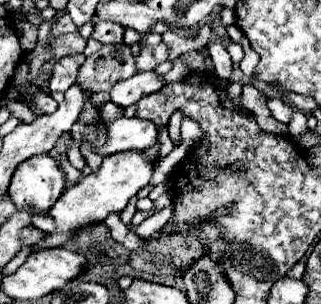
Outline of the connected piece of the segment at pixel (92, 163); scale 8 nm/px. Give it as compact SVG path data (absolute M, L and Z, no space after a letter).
M82 144L80 146L80 150L86 159L87 165L91 168L91 170L93 172L97 171L103 161L103 157L94 153L92 148L89 148L87 144Z

